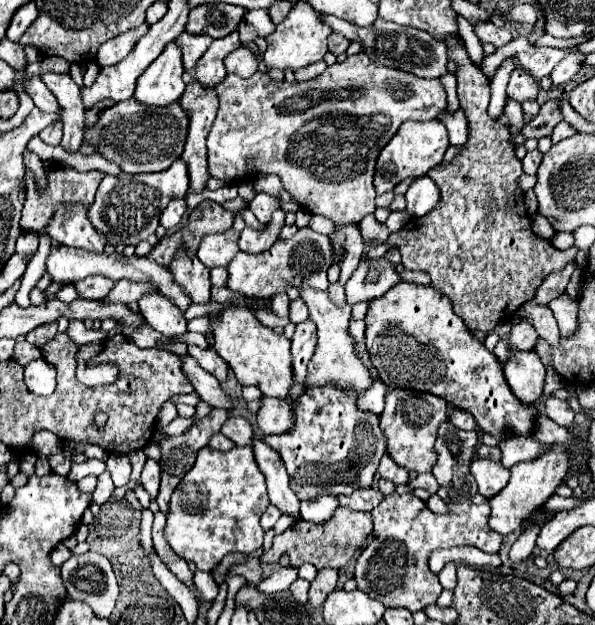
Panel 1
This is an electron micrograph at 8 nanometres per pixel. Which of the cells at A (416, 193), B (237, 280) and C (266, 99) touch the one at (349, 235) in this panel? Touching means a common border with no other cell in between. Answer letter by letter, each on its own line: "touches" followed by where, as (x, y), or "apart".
A: apart
B: touches (332, 248)
C: touches (347, 224)

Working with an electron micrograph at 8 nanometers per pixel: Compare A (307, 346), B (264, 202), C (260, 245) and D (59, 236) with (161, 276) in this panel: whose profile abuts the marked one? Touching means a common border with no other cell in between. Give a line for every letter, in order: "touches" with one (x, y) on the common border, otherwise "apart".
A: apart
B: apart
C: apart
D: touches (79, 247)

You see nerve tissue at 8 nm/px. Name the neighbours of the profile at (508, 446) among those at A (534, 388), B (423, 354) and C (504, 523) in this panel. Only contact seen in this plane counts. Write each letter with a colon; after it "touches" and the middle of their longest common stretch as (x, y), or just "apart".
A: apart
B: touches (515, 435)
C: touches (532, 459)

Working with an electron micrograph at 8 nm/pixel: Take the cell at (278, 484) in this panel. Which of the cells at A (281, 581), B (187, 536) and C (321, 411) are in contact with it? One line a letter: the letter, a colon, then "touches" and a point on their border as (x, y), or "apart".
A: apart
B: touches (261, 473)
C: touches (285, 468)

